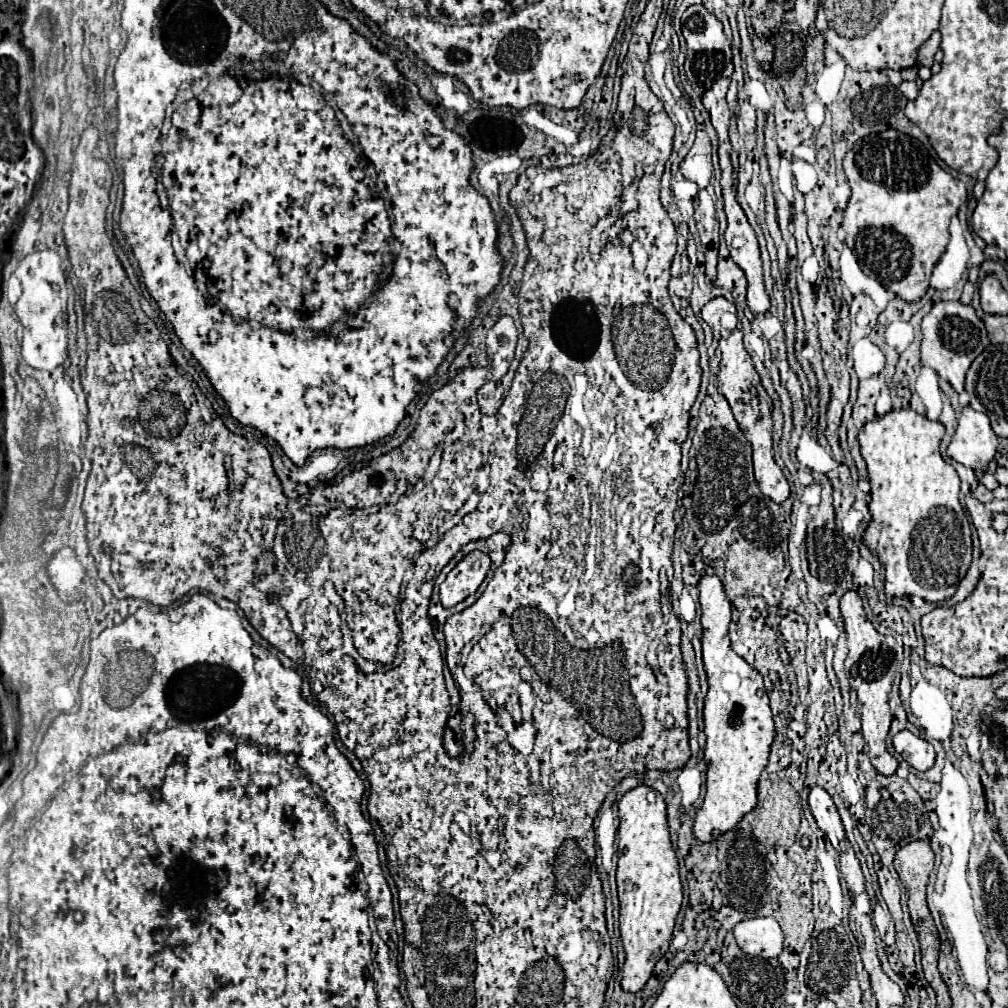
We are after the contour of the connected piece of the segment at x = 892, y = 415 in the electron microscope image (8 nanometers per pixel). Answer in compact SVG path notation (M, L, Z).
M893 408L885 416L877 416L865 424L857 436L861 456L869 470L869 512L873 514L871 526L863 532L863 542L879 556L885 568L885 592L889 598L917 594L927 602L949 600L971 564L969 516L959 504L959 476L939 452L943 434L945 426L941 422L931 422L909 408Z

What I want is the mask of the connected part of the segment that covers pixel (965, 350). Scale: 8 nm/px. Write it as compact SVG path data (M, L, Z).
M937 302L931 312L921 322L921 364L933 368L939 378L947 380L957 394L965 390L965 374L971 362L985 350L989 344L985 324L977 318L973 306L961 302Z

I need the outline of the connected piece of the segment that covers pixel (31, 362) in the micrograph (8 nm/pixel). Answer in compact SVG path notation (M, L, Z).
M55 250L33 252L19 262L15 276L23 286L23 294L15 304L23 324L23 360L31 368L53 370L67 358L67 280L61 258Z

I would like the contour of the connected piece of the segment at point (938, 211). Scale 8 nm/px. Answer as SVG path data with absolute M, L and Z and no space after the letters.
M897 130L869 134L857 140L857 144L843 158L843 170L853 192L841 224L847 232L847 246L855 252L859 266L867 276L879 280L887 290L907 302L919 300L929 288L933 266L949 244L949 220L967 200L965 184L945 172L919 140Z

